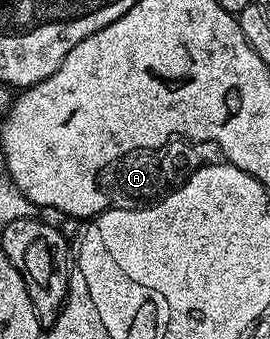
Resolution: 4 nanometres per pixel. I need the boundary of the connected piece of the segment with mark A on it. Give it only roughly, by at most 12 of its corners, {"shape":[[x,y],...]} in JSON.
{"shape":[[171,130],[92,170],[101,210],[160,206],[198,171],[240,162]]}

